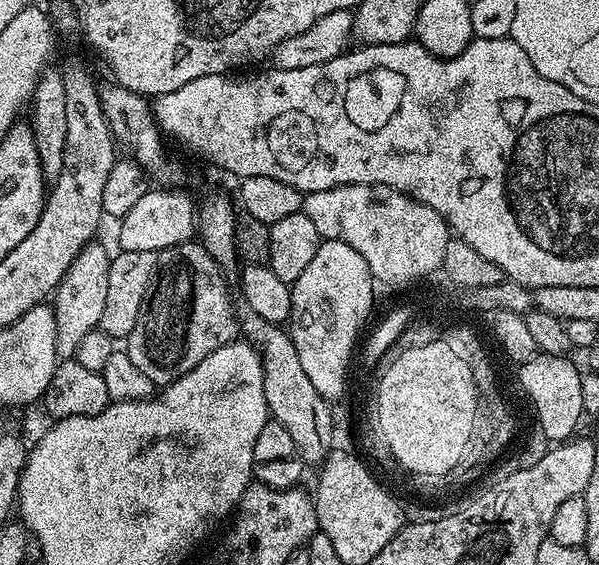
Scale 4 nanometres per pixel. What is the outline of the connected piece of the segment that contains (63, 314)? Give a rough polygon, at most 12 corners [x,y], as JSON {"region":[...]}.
{"region":[[88,243],[51,296],[61,359],[101,326],[110,252]]}

